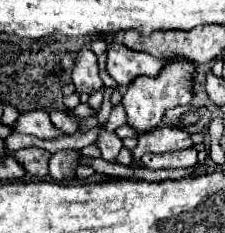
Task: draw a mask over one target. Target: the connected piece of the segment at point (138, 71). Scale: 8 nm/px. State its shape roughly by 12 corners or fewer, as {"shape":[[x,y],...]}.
{"shape":[[118,42],[108,50],[106,70],[128,86],[138,76],[158,76],[164,60],[130,52]]}

